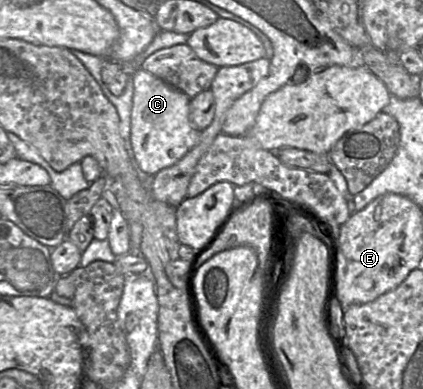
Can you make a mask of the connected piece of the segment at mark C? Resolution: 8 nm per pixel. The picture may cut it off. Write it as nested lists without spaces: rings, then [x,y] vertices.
[[[135,70],[130,140],[141,170],[150,176],[177,163],[200,139],[200,131],[189,120],[189,98],[185,93],[143,70]]]

